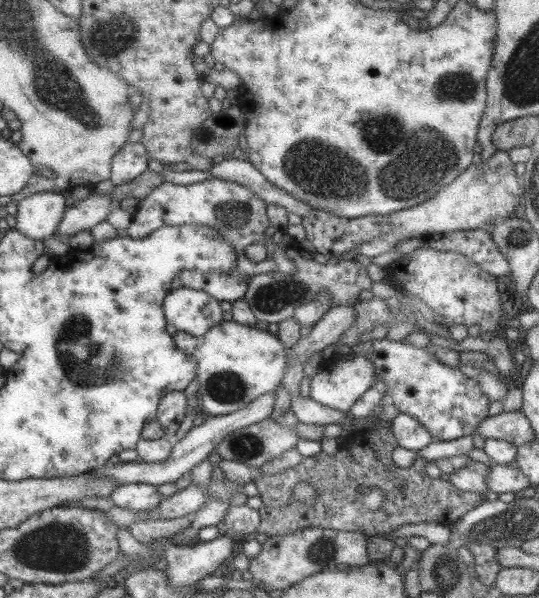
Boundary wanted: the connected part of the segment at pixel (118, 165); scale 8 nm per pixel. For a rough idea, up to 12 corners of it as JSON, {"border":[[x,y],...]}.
{"border":[[126,142],[111,161],[113,186],[146,171],[147,151]]}

